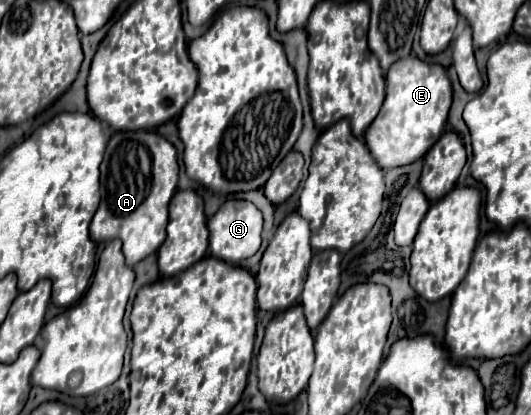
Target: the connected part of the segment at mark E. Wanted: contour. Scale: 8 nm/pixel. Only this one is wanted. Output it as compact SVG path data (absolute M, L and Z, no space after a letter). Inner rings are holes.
M408 55L408 57L398 59L396 63L392 63L392 67L386 73L386 99L384 99L384 105L382 105L378 117L372 121L372 125L364 133L364 141L366 141L372 157L376 159L376 163L382 169L392 169L392 167L400 167L400 165L410 165L416 159L424 157L426 151L436 143L436 139L444 131L450 103L452 103L452 85L450 85L446 69L442 65L424 63L414 55Z

